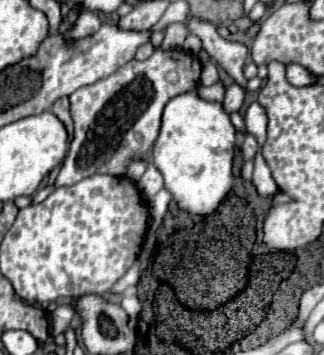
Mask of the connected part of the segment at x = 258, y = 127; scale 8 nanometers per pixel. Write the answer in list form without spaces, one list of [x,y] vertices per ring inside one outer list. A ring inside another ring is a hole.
[[[253,102],[245,112],[245,128],[249,134],[253,134],[257,138],[259,144],[265,142],[267,122],[269,122],[269,118],[265,114],[265,108],[259,102]]]

